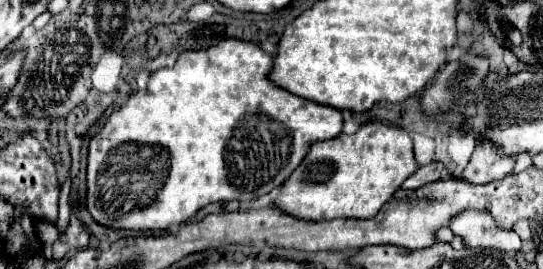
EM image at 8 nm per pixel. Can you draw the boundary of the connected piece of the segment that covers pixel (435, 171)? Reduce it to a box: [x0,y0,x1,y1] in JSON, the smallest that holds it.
[401,161,443,189]

